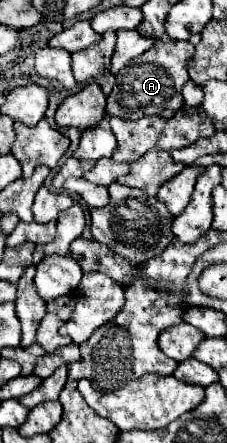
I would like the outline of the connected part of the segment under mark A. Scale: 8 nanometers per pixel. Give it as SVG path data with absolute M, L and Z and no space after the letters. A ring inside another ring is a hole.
M166 34L156 40L156 44L142 56L134 58L116 74L116 84L106 102L106 114L124 120L138 120L144 116L160 116L166 108L180 110L184 106L182 86L188 82L186 60L194 54L192 42L178 42Z

